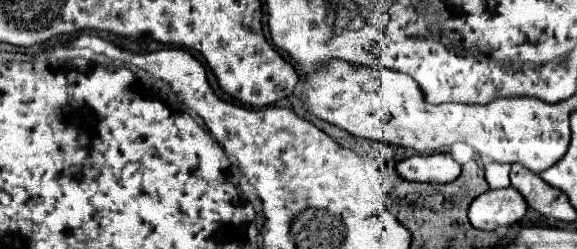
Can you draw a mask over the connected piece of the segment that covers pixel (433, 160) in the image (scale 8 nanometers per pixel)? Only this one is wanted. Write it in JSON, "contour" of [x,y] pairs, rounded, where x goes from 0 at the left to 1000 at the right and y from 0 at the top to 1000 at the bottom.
{"contour":[[[780,614],[749,622],[714,622],[686,663],[690,695],[707,727],[756,727],[776,735],[797,703],[797,663],[780,631]]]}

